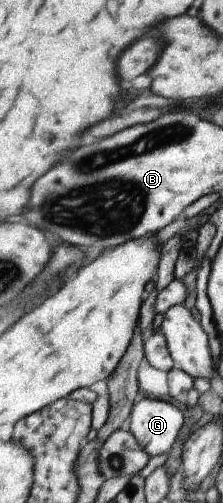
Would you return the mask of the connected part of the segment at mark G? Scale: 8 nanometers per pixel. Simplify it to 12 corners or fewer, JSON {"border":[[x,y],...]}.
{"border":[[145,398],[129,430],[151,455],[168,453],[185,424],[177,406]]}

